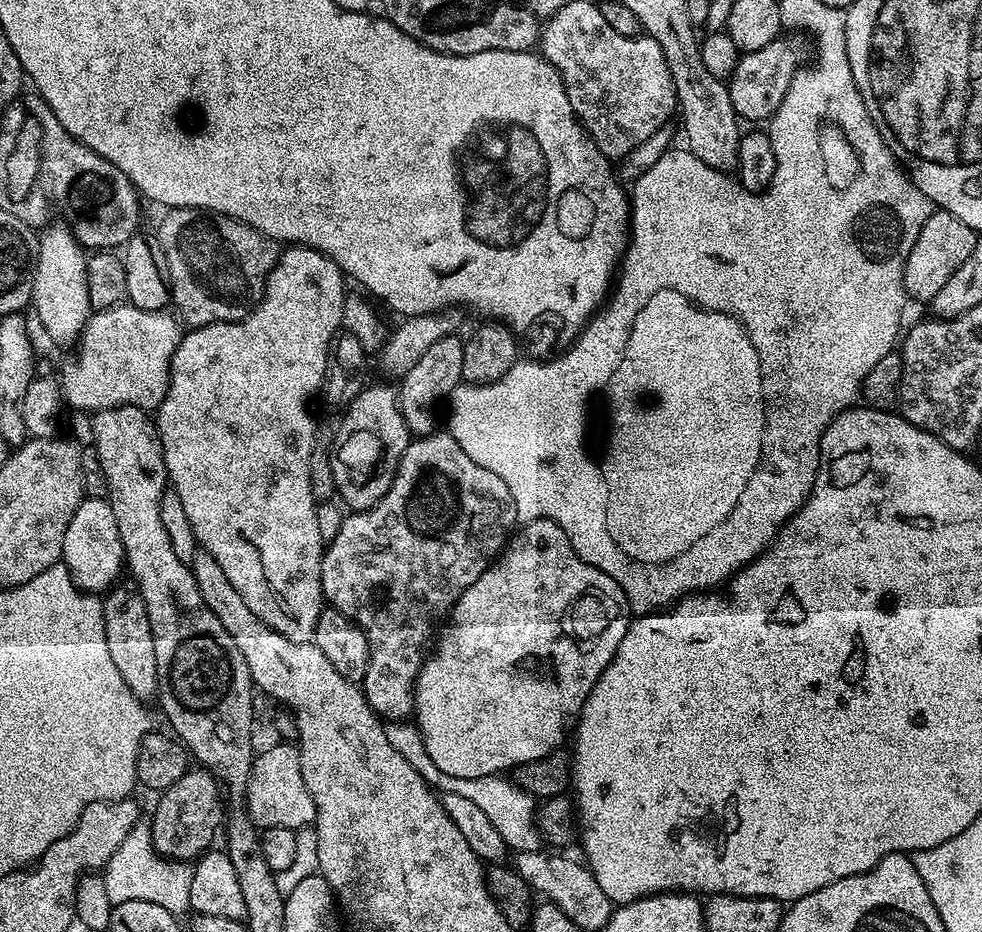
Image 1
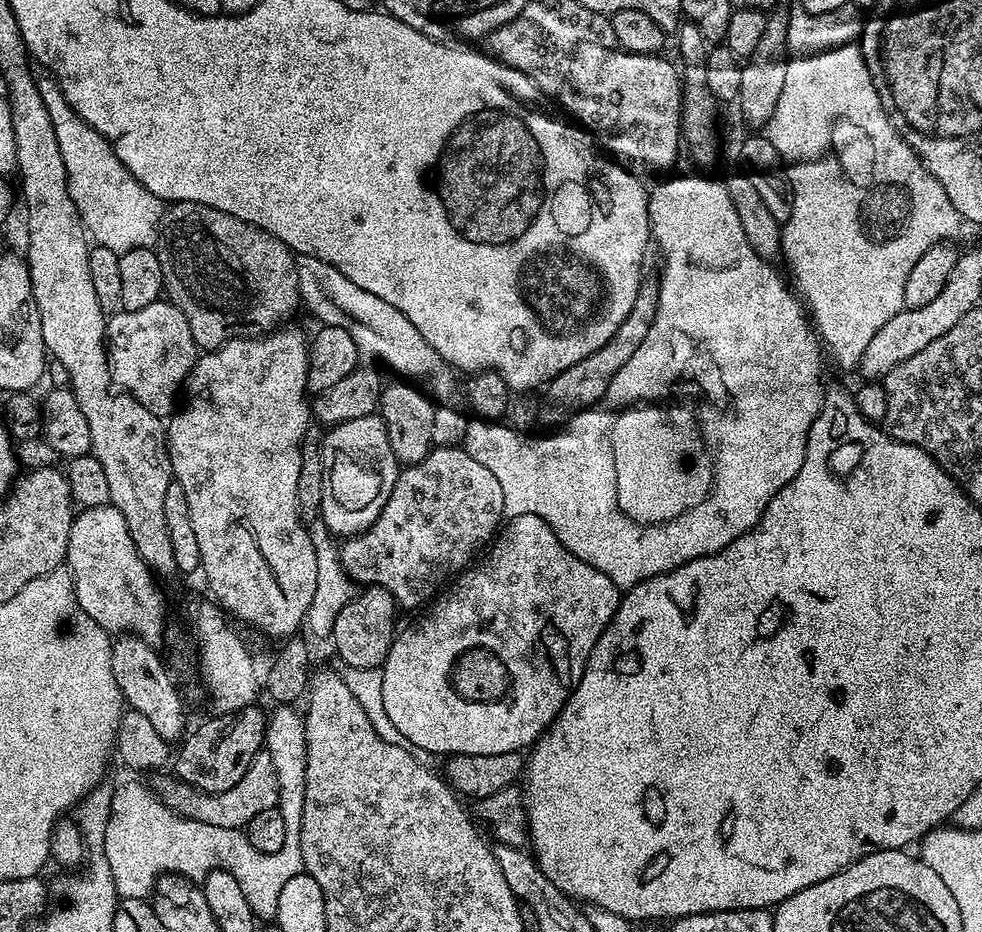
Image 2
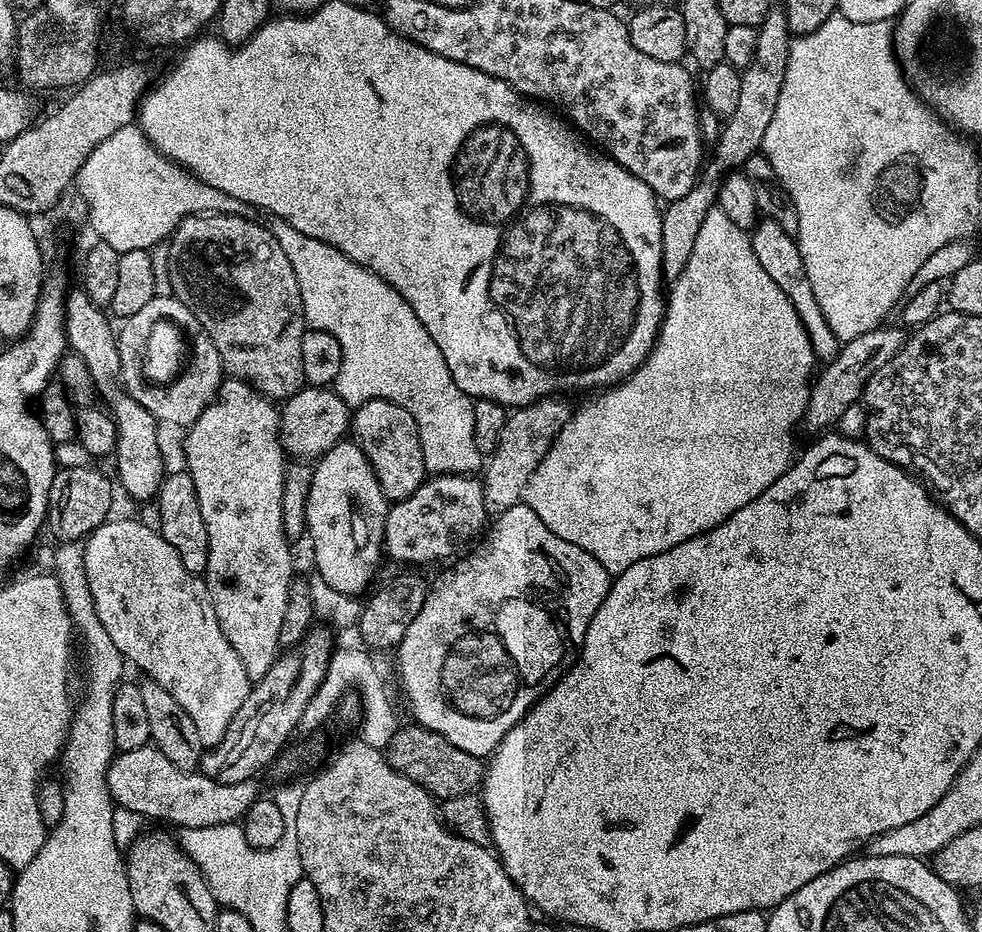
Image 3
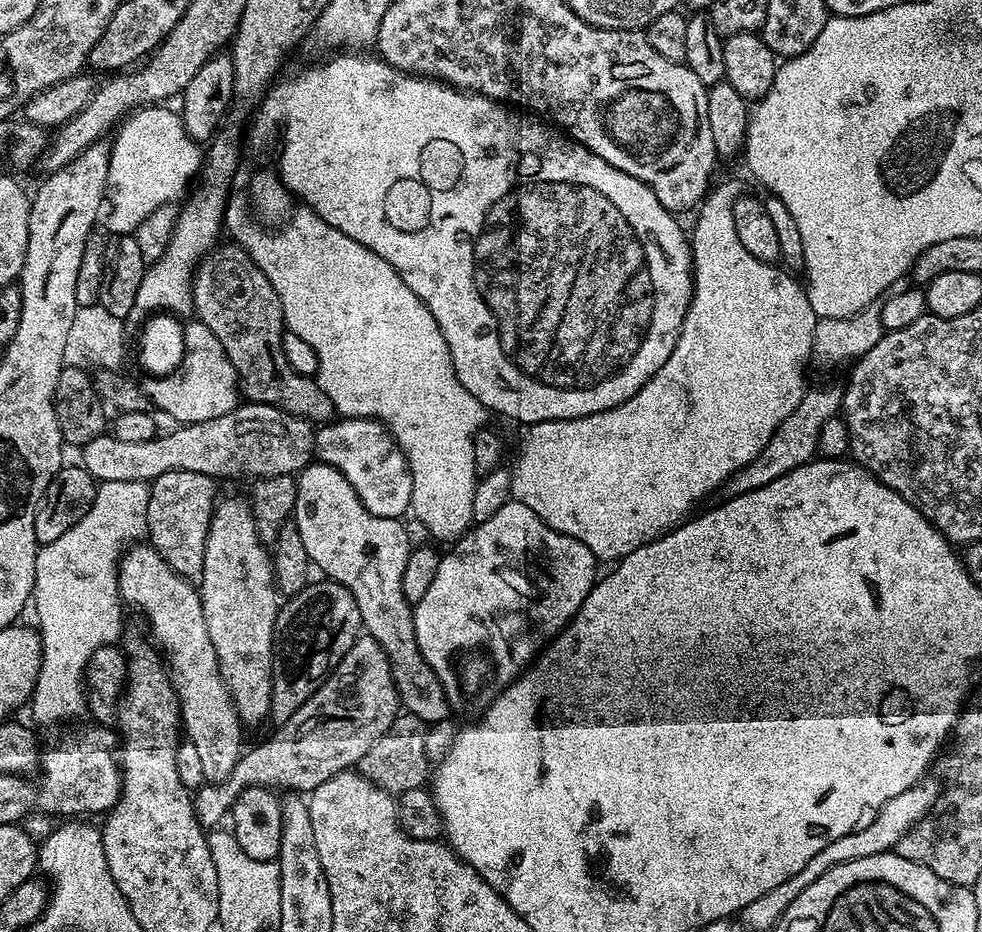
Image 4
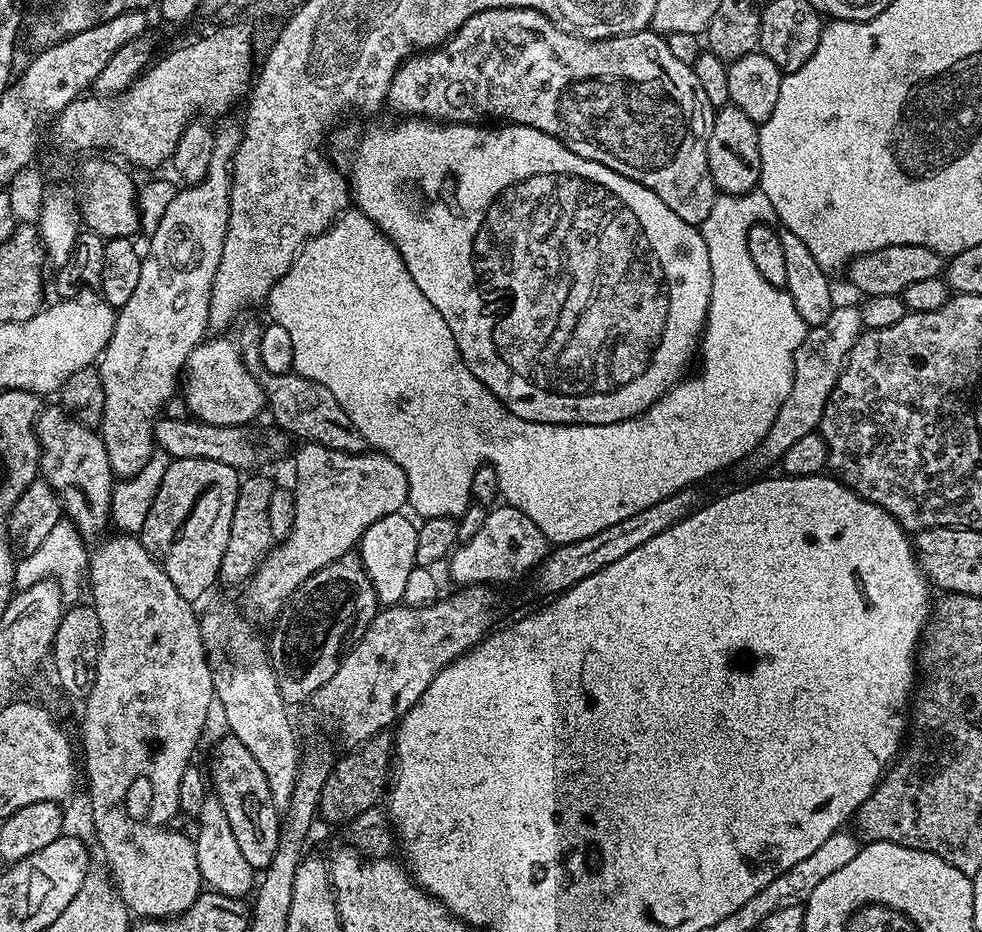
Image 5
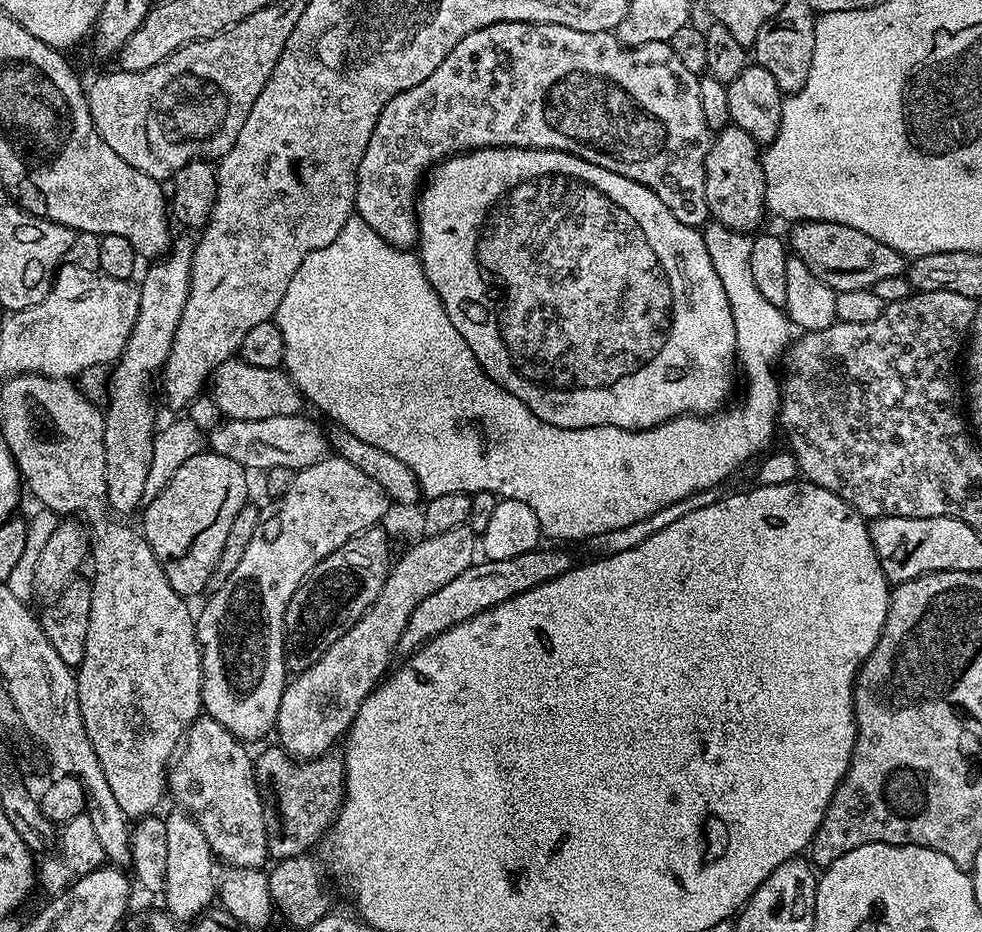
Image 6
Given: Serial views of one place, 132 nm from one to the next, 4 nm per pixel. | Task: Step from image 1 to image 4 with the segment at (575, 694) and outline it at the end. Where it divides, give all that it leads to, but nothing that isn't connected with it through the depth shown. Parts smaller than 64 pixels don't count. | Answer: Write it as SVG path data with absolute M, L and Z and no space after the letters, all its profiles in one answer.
M508 499L506 506L502 506L486 522L469 527L468 531L451 545L447 553L441 555L438 562L438 574L434 574L434 583L426 590L422 602L414 605L412 623L410 625L412 634L416 638L416 645L420 651L420 657L428 664L428 668L436 676L436 681L442 686L444 698L448 702L449 709L455 712L483 713L484 709L512 684L517 676L531 665L532 661L544 651L546 645L556 639L558 633L564 631L568 624L578 614L582 602L586 602L586 594L590 594L592 587L598 579L598 561L596 556L578 542L578 538L570 538L561 532L555 532L538 514L534 514L531 504L523 504L521 500Z

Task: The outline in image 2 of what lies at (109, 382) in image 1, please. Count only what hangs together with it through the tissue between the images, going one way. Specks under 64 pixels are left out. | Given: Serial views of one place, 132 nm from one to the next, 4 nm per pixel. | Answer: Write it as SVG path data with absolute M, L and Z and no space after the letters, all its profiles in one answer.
M164 298L155 300L150 306L142 306L142 310L115 312L106 320L106 347L113 385L142 402L142 406L146 406L156 416L167 417L173 411L177 403L176 395L179 392L181 395L198 355L194 334L190 334L190 322L186 322L186 314L182 314L182 310L178 310Z

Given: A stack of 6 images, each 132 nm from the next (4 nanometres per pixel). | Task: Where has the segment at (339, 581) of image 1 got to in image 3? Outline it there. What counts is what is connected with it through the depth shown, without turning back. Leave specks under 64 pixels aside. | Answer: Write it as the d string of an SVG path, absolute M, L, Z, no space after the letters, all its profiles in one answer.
M465 474L463 476L438 476L433 475L431 478L425 479L425 482L422 486L418 486L418 490L414 490L414 494L410 494L410 498L406 498L405 500L395 501L389 507L388 517L386 518L386 522L384 523L384 551L386 553L387 559L397 560L398 563L404 564L400 566L420 566L416 564L432 564L435 560L444 560L447 561L455 548L460 548L464 543L467 542L468 539L471 538L472 535L475 534L476 531L479 533L481 529L485 527L486 521L489 519L489 512L486 510L486 506L484 505L484 499L482 498L482 490L484 489L483 483L475 475Z

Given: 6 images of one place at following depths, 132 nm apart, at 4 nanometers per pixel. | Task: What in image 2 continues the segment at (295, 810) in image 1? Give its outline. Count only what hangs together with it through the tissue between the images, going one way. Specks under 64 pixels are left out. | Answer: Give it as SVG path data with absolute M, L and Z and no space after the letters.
M261 750L252 759L252 766L242 778L242 782L230 786L230 790L203 792L197 788L191 788L186 782L173 779L171 775L168 776L164 776L160 780L160 788L158 787L160 801L180 816L190 818L194 822L207 822L210 826L233 830L247 829L250 818L254 818L254 814L275 808L280 802L278 774L274 772L274 762L270 760L270 754L266 750Z

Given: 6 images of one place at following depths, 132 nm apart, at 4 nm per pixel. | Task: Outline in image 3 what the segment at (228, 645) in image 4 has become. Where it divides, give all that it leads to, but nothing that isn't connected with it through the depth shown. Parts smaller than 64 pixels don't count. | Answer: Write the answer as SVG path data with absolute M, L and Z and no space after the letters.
M225 379L216 401L206 406L206 410L202 410L199 418L183 433L184 452L188 455L186 471L196 487L202 522L206 522L208 593L214 614L218 614L218 626L222 626L222 634L226 634L226 642L234 646L234 654L242 658L242 666L246 666L246 674L252 682L261 680L266 670L274 666L281 651L282 616L294 579L293 545L282 526L282 482L286 453L280 445L280 413L275 403L265 403L265 400L261 392L255 392L244 381Z

